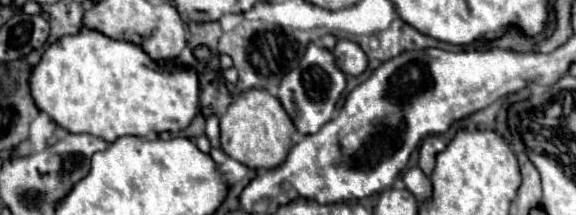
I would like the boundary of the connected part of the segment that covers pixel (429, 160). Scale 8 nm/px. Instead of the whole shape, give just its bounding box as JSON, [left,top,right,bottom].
[419,136,447,176]

